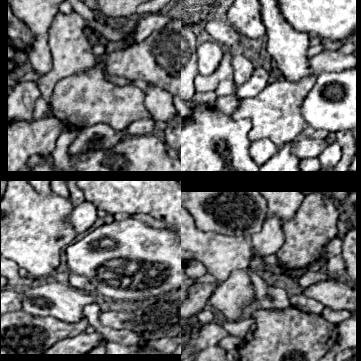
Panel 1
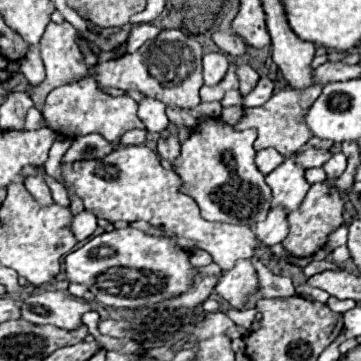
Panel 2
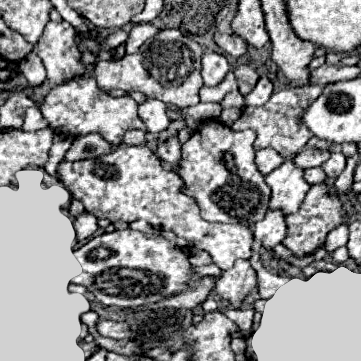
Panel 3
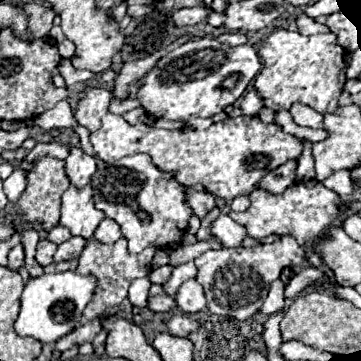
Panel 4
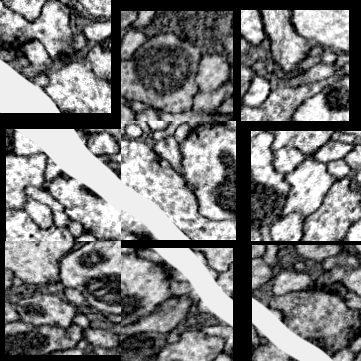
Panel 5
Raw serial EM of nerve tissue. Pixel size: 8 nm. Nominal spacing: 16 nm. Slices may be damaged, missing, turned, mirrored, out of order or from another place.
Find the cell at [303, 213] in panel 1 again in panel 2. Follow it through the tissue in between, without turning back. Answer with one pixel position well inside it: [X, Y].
[320, 214]

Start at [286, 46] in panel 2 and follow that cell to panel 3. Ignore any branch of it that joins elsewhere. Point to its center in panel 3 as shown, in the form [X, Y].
[293, 54]

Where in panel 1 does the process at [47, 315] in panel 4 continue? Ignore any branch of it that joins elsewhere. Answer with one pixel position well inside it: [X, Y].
[341, 100]

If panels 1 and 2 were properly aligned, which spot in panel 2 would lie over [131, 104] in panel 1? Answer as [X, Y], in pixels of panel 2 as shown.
[124, 114]

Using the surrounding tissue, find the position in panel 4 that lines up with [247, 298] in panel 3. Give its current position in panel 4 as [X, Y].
[75, 96]

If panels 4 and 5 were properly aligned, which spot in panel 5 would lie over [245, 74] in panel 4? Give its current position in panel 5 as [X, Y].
[77, 259]

